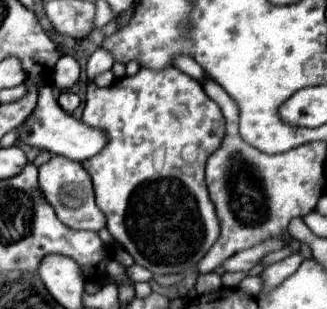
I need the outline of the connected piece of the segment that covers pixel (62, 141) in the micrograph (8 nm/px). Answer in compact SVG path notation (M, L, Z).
M40 83L38 105L36 105L36 109L28 115L28 119L20 125L18 141L20 141L20 143L26 143L26 145L30 145L30 147L48 151L48 153L52 153L52 155L68 157L68 159L72 159L72 161L84 161L84 159L100 153L100 149L102 149L104 143L106 143L104 133L98 133L96 129L84 127L82 121L74 119L70 113L66 113L66 111L62 111L62 107L58 107L58 101L54 99L48 83Z

